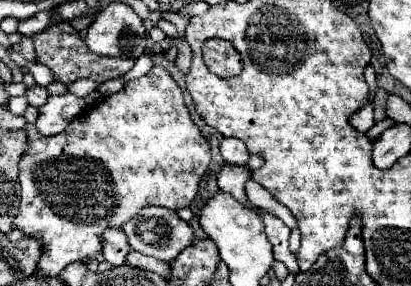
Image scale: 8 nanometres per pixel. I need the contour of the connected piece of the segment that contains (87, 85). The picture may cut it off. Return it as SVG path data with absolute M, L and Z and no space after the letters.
M79 79L79 81L67 85L67 89L69 89L73 95L79 95L79 97L85 97L85 95L93 93L97 87L99 87L99 83L95 83L93 79Z

